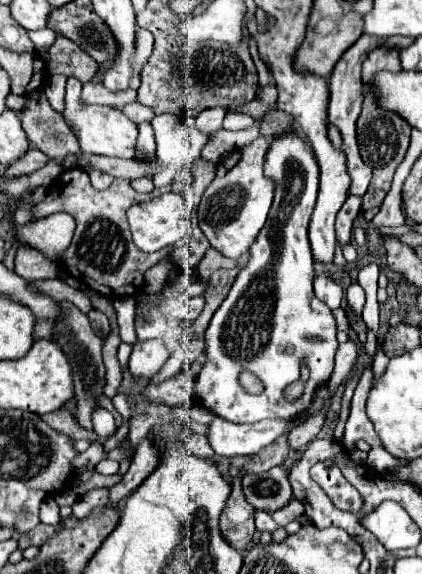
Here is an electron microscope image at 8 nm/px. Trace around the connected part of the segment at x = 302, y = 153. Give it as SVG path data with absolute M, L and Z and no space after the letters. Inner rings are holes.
M300 130L284 132L270 142L268 154L264 156L264 174L272 178L272 184L276 186L276 194L268 214L268 222L264 224L256 242L252 244L250 262L246 264L244 270L240 270L230 294L226 296L226 300L220 304L220 308L210 320L210 326L206 330L206 358L210 360L204 364L204 370L198 374L192 388L194 394L200 398L202 406L206 406L210 412L214 412L224 420L236 424L252 424L264 418L292 418L296 416L296 412L302 412L310 406L314 390L322 386L332 374L334 356L338 350L336 324L330 308L314 296L312 290L314 262L306 236L308 220L318 194L318 182L320 182L318 170L320 166L316 166L312 148L308 146L308 140L304 140ZM302 360L306 360L306 364L310 366L310 378L304 384L302 396L298 400L288 400L284 396L284 390L300 380ZM242 370L250 370L264 382L262 394L252 396L242 390L242 386L238 384L238 374Z

